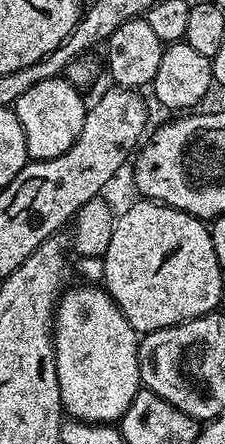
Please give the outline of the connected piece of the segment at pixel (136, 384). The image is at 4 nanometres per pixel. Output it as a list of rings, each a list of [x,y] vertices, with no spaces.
[[[96,285],[65,288],[56,307],[54,336],[56,338],[56,366],[58,387],[65,414],[69,418],[90,425],[111,425],[134,403],[134,395],[142,388],[140,383],[140,337],[130,327],[126,315],[114,303],[108,290]]]

